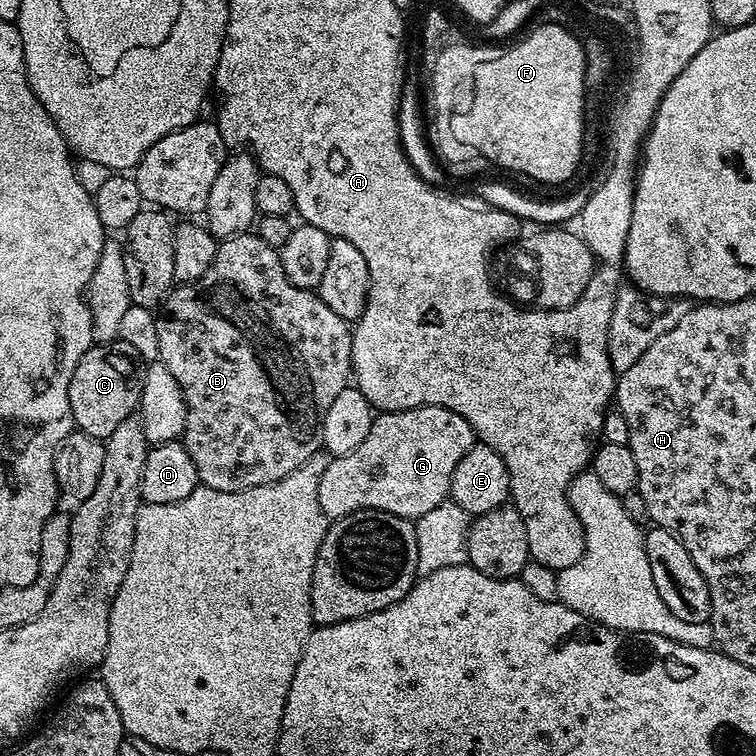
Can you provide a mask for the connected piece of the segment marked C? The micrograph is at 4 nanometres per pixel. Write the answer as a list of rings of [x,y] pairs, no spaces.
[[[119,338],[111,342],[96,342],[82,354],[78,366],[74,366],[74,374],[70,378],[68,398],[70,414],[75,431],[84,432],[90,438],[104,442],[118,426],[122,426],[129,419],[128,415],[135,413],[140,407],[140,386],[142,383],[142,361],[140,356],[124,340]]]

